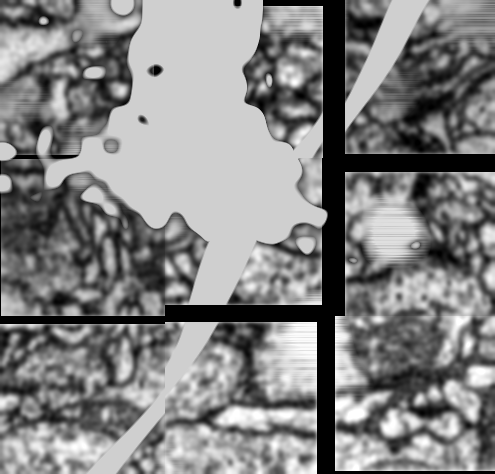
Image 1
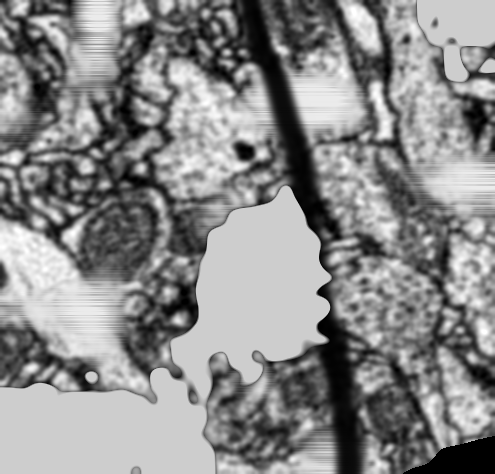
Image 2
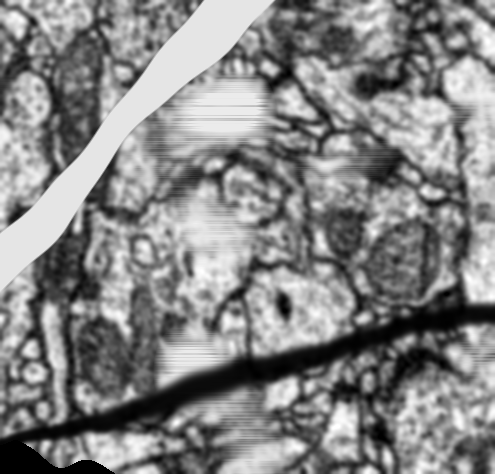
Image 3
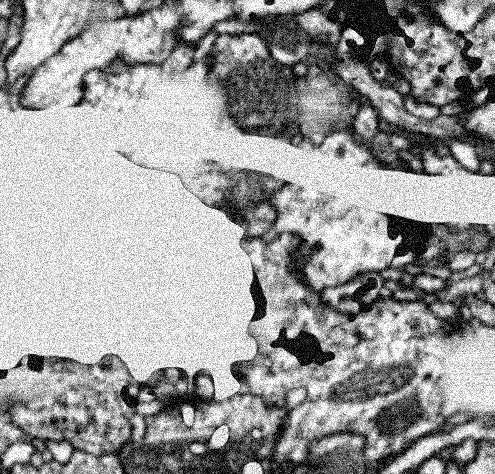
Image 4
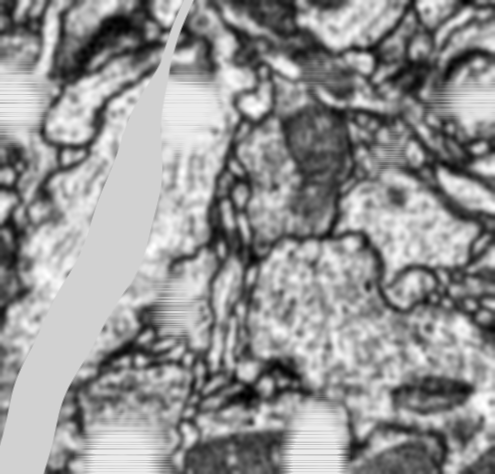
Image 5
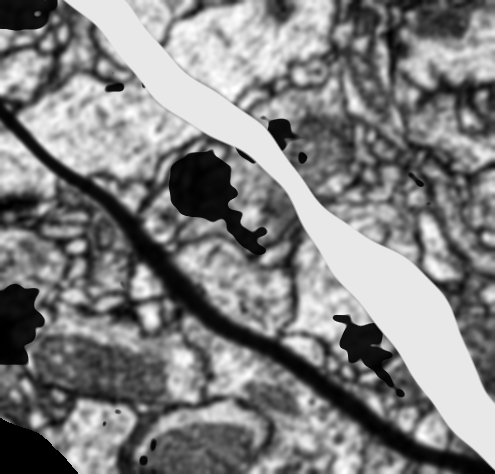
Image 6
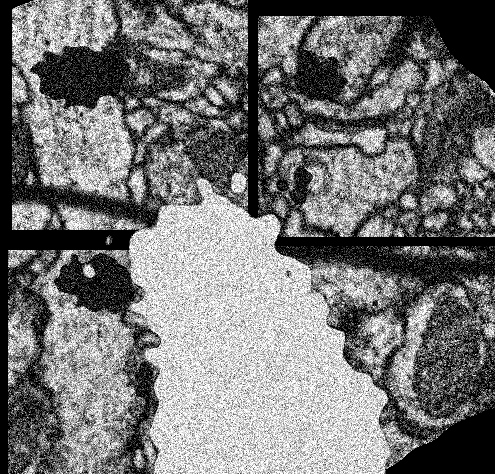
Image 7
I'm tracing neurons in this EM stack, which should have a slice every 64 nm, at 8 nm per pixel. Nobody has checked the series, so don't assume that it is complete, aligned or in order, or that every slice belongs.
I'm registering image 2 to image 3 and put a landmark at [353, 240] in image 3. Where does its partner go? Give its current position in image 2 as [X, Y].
[184, 225]

